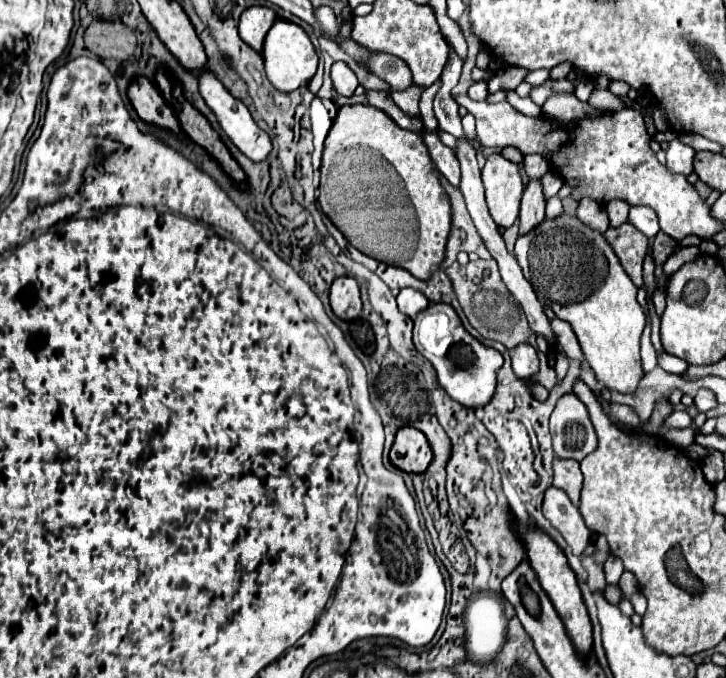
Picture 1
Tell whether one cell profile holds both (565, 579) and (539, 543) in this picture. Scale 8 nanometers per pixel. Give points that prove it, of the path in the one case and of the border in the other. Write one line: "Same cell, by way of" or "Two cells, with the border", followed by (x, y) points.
Same cell, by way of (561, 577)

